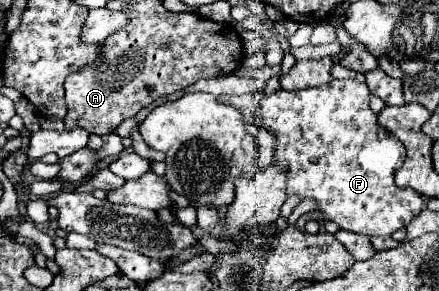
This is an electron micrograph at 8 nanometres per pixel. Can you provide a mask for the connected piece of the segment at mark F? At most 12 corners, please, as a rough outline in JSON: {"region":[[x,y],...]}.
{"region":[[369,88],[263,96],[287,196],[317,224],[389,236],[423,196],[393,182],[405,146]]}

